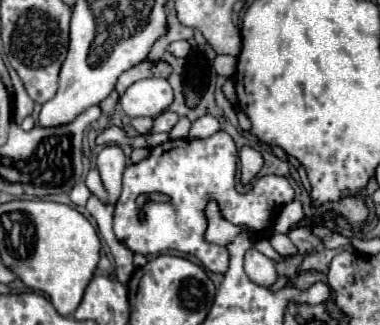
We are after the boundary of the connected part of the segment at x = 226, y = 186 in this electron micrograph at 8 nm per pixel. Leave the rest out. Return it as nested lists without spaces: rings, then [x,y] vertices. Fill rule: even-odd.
[[[217,131],[215,135],[207,137],[207,139],[175,139],[175,141],[167,141],[163,145],[157,145],[151,149],[151,155],[139,163],[129,163],[125,167],[123,173],[123,193],[115,205],[115,235],[117,239],[127,245],[133,253],[141,253],[141,255],[153,255],[153,253],[161,253],[167,249],[175,249],[181,253],[191,253],[195,255],[209,271],[213,273],[225,273],[229,267],[229,253],[225,247],[221,245],[209,245],[203,239],[207,221],[203,215],[205,203],[207,199],[215,199],[221,205],[221,213],[227,221],[235,223],[235,225],[249,225],[251,231],[259,237],[261,233],[265,235],[267,229],[273,223],[273,207],[281,207],[285,203],[289,203],[293,199],[293,189],[289,185],[289,181],[285,177],[277,177],[277,175],[267,175],[261,177],[255,187],[251,191],[247,191],[245,195],[239,195],[235,191],[235,167],[237,167],[237,147],[231,139],[229,133],[225,131]],[[143,193],[163,193],[171,197],[171,203],[149,203],[143,207],[143,217],[139,219],[139,207],[137,207],[137,197]]]

